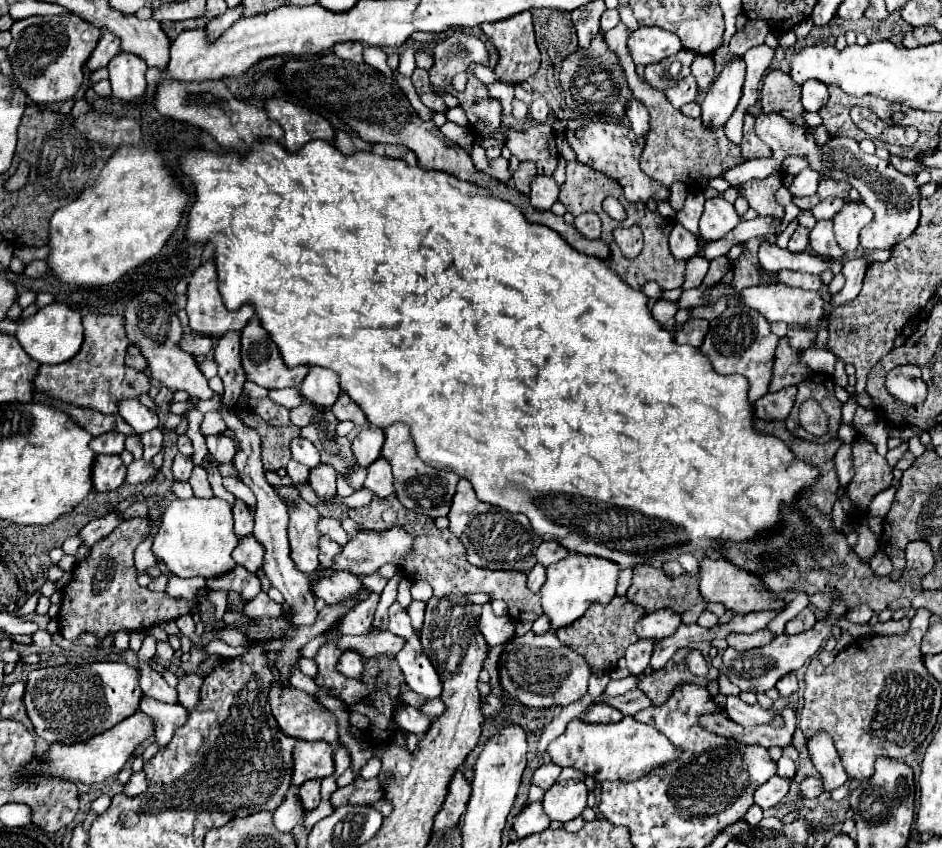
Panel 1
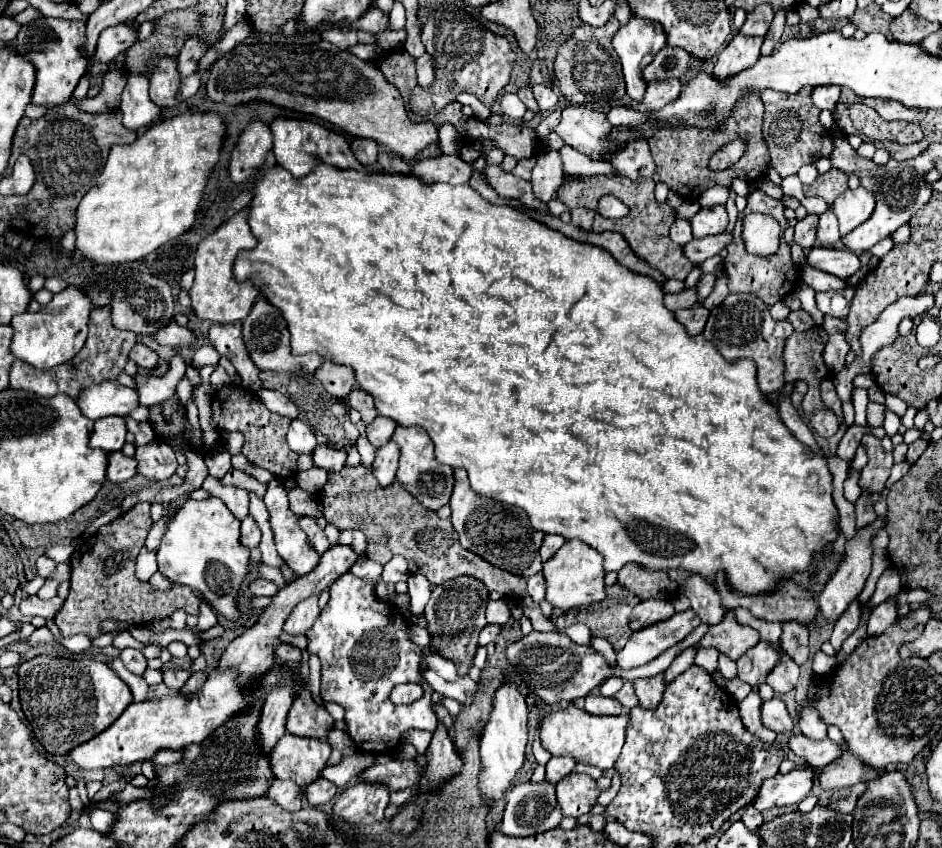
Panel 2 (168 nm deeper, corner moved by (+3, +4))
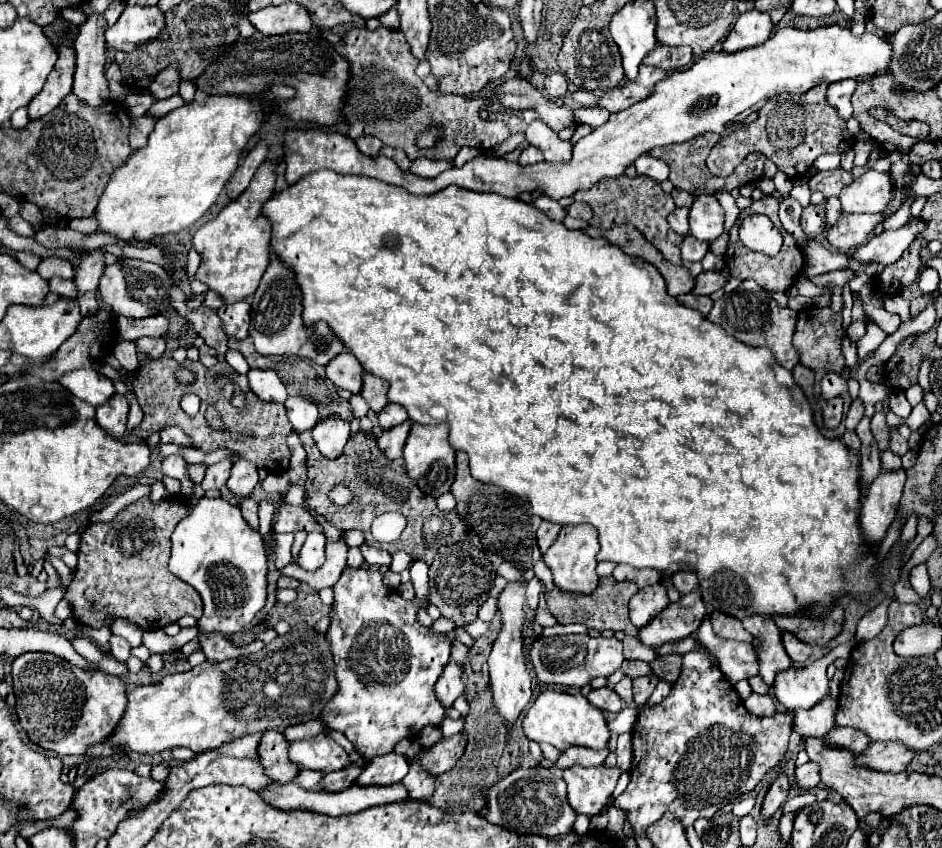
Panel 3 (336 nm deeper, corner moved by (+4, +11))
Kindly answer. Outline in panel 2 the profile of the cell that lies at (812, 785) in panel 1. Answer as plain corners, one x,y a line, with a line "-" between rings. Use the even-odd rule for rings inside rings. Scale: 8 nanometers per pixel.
845,754
839,760
831,762
831,766
825,766
819,776
817,782
821,786
821,790
839,790
839,788
847,788
847,786
855,786
857,782
867,782
871,778
877,778
877,770
865,766
861,760
857,760
853,754

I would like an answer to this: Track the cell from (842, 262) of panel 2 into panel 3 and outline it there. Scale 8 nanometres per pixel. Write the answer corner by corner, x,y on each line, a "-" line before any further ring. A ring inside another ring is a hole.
910,217
906,225
900,229
888,229
882,231
880,235
874,235
866,245
858,247
852,255
860,261
876,261
876,263
894,263
906,249
908,245
924,231
924,219
920,217

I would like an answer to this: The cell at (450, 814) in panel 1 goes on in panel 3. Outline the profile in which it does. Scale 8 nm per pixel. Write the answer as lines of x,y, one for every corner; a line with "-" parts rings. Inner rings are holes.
450,661
442,673
442,677
436,683
436,697
444,703
448,709
454,701
464,693
464,683
462,683
462,665
456,661

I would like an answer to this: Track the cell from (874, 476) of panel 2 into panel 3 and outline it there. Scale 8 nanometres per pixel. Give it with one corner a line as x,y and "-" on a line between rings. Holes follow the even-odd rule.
878,411
874,413
872,417
872,435
880,447
880,451
888,449
888,437
890,437
890,427
886,423
886,413
884,411

